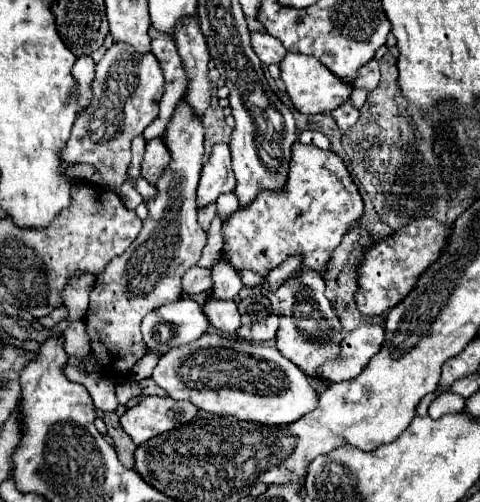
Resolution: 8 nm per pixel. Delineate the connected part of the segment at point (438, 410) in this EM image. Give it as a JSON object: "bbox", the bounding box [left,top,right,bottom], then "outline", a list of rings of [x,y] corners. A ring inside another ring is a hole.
{"bbox":[428,392,464,420],"outline":[[[454,392],[440,394],[428,408],[428,416],[434,420],[438,420],[446,414],[456,414],[456,412],[464,412],[464,398]]]}

